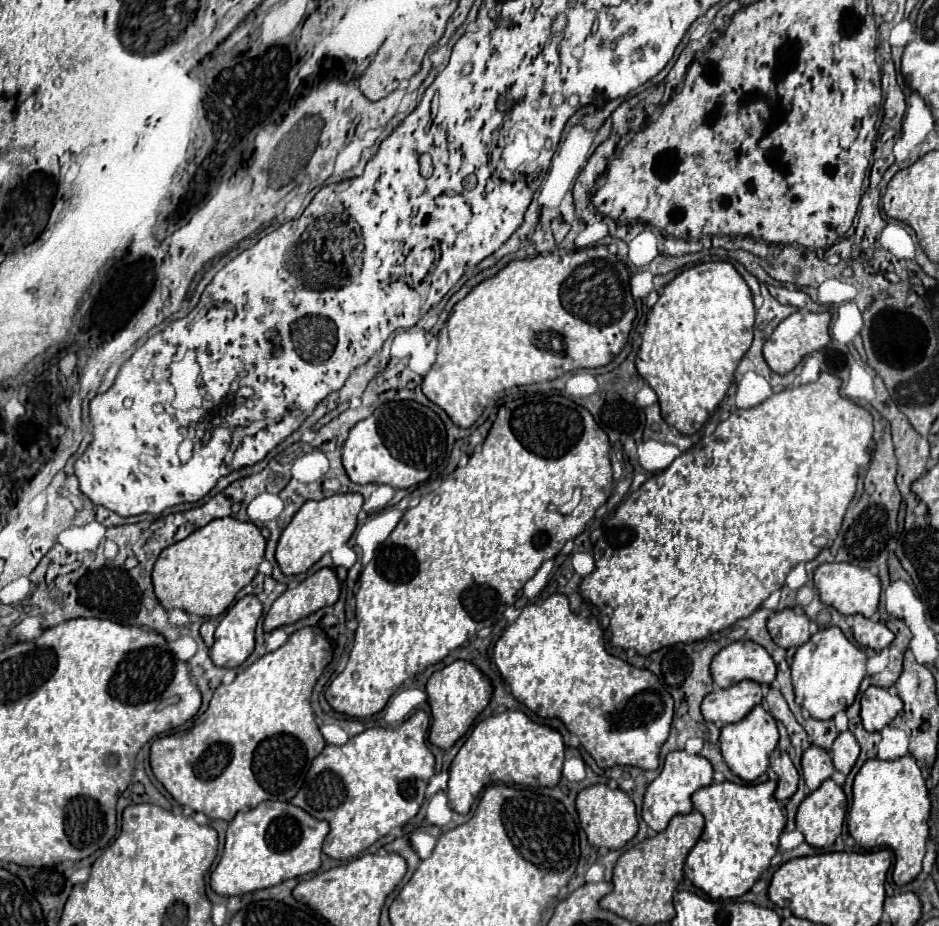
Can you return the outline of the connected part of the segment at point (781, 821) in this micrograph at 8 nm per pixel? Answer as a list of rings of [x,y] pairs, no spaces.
[[[724,780],[692,794],[694,808],[704,816],[704,832],[686,858],[684,874],[710,898],[742,896],[770,866],[772,856],[778,852],[778,836],[786,824],[784,810],[774,800],[774,788],[776,782],[772,780],[758,784]]]

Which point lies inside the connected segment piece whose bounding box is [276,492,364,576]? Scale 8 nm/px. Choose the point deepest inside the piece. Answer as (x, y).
(320, 525)

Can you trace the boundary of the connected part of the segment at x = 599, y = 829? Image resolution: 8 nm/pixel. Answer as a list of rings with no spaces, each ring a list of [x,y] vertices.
[[[596,784],[596,786],[584,788],[576,798],[576,812],[578,812],[578,818],[580,818],[580,826],[586,832],[588,842],[594,848],[618,850],[630,838],[634,838],[634,834],[638,832],[636,806],[620,788],[610,790],[606,784]]]

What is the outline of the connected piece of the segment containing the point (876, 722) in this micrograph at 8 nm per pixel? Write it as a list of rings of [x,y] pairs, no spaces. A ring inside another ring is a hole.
[[[870,686],[860,700],[860,716],[862,716],[862,724],[868,732],[876,732],[882,730],[884,726],[888,726],[898,712],[902,710],[902,700],[893,688],[880,688],[878,686]]]

